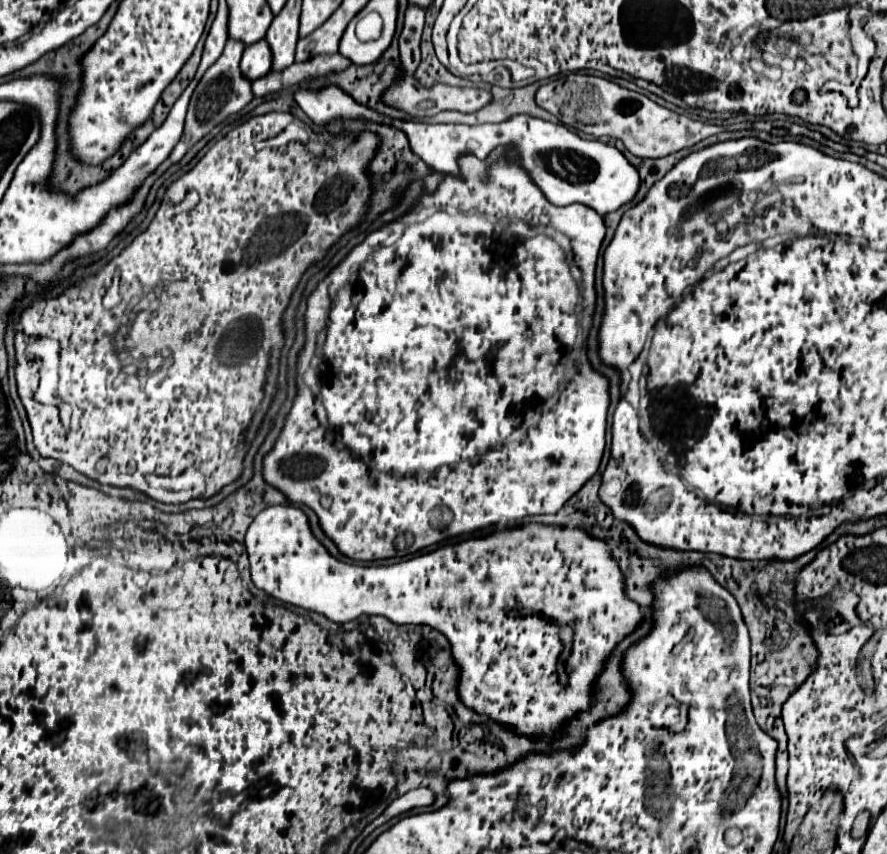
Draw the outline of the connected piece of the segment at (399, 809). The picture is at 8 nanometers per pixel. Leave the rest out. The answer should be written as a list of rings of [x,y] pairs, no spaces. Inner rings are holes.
[[[417,788],[417,790],[411,790],[411,792],[395,798],[395,800],[385,808],[385,812],[367,826],[367,834],[369,834],[371,830],[375,830],[377,826],[389,822],[391,818],[395,818],[395,816],[399,816],[399,814],[411,810],[411,808],[419,808],[419,806],[429,806],[429,804],[433,804],[433,798],[435,798],[435,796],[433,796],[433,792],[431,792],[429,788]]]

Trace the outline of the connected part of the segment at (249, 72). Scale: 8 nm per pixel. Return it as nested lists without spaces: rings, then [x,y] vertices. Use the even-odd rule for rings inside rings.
[[[265,40],[245,48],[241,58],[241,74],[245,78],[257,80],[259,76],[265,76],[269,70],[271,70],[271,50],[267,48]]]

